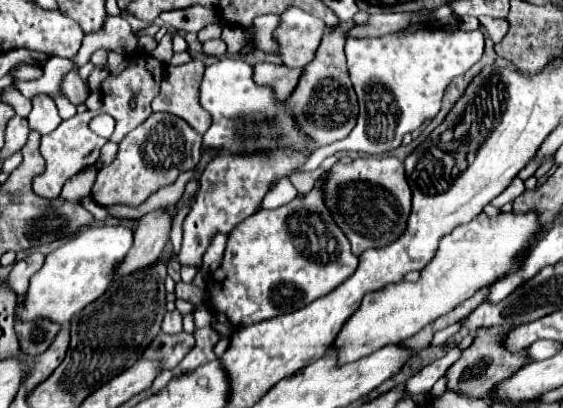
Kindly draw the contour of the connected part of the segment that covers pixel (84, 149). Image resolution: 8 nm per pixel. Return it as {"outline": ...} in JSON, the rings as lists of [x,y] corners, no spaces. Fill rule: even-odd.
{"outline":[[[86,110],[81,114],[76,114],[66,121],[62,121],[58,125],[58,129],[54,133],[48,133],[40,139],[40,155],[44,159],[44,173],[32,179],[32,189],[42,195],[42,197],[58,197],[62,191],[62,185],[66,179],[70,179],[72,175],[80,173],[82,169],[94,165],[100,157],[100,149],[106,143],[106,139],[94,135],[88,129],[88,121],[99,114],[99,111]],[[88,155],[94,155],[94,161],[88,161]]]}

